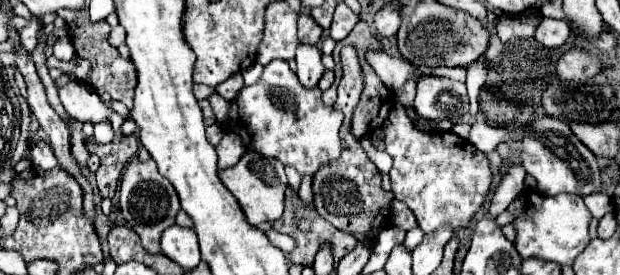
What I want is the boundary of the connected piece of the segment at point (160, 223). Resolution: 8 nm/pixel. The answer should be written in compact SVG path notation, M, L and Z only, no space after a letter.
M133 158L127 164L127 170L121 178L121 192L119 194L121 194L121 212L123 212L125 222L139 234L145 250L149 250L151 254L159 252L161 232L175 224L175 216L181 210L177 192L171 186L171 182L159 174L157 164L153 160L139 162L137 158Z

